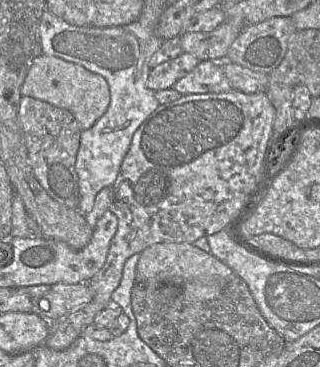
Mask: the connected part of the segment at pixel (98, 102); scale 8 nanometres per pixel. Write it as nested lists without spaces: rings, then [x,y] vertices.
[[[40,54],[32,59],[21,86],[21,95],[69,110],[77,119],[82,131],[92,127],[106,112],[110,103],[109,85],[103,76],[91,72],[79,64],[45,54]]]

